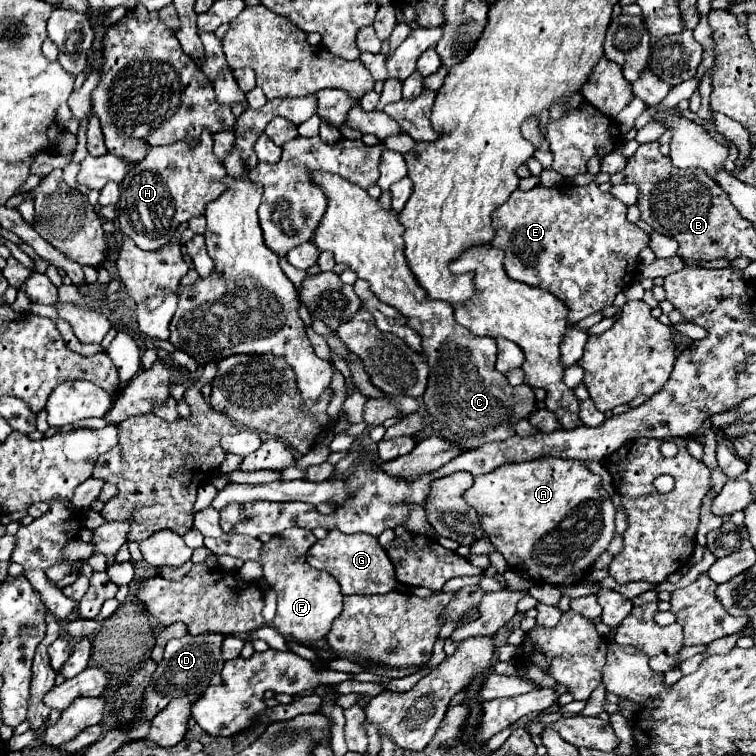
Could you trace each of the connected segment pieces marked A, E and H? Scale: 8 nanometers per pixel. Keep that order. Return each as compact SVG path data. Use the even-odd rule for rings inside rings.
M541 457L525 463L501 465L487 475L475 477L473 487L465 491L463 499L477 509L483 533L505 557L509 569L525 573L539 583L579 583L585 579L585 571L591 569L595 559L609 547L615 535L615 507L611 503L611 497L603 491L599 475L591 473L581 461L573 459Z
M597 183L587 187L577 185L557 185L557 187L533 187L531 191L513 191L511 197L495 209L491 215L491 225L495 229L495 237L491 241L493 247L505 251L505 271L511 279L527 283L539 289L551 289L553 295L567 305L569 319L573 325L609 305L619 291L631 285L637 275L637 255L649 243L649 235L641 231L637 225L627 221L627 205L615 199L611 193L603 193Z
M207 129L201 133L195 147L177 141L149 149L147 157L137 163L119 185L121 199L117 203L117 225L121 235L131 237L135 245L145 251L167 245L183 221L201 217L207 203L215 201L225 191L225 185L219 185L225 175L221 161L213 153L213 135Z

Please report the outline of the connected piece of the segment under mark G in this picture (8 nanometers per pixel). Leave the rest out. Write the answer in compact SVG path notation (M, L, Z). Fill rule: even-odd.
M329 531L325 539L317 541L309 553L307 563L315 569L327 571L331 577L337 579L339 589L343 595L375 595L375 593L389 593L397 583L395 569L387 559L385 549L379 545L377 537L367 533L345 535L341 531Z

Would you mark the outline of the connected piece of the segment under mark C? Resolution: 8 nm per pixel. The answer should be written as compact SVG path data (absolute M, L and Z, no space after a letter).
M315 173L313 179L329 199L327 213L323 215L323 221L315 231L313 243L321 251L331 251L337 263L347 263L357 273L359 279L367 279L371 283L371 291L383 303L395 307L407 319L407 327L415 329L421 335L423 353L427 355L427 363L431 367L429 385L423 395L423 407L427 411L427 421L433 433L437 437L443 437L445 441L455 441L455 445L459 445L463 453L471 449L479 449L479 445L487 441L501 441L501 437L513 437L517 421L529 419L531 413L537 409L537 403L535 403L533 389L529 385L511 387L507 383L507 377L495 369L495 353L497 353L495 339L473 337L469 329L455 323L453 307L447 301L431 301L427 297L427 291L415 281L415 275L411 273L407 259L403 257L403 225L399 223L393 211L381 209L377 199L369 197L365 189L359 189L357 185L349 183L339 175Z

